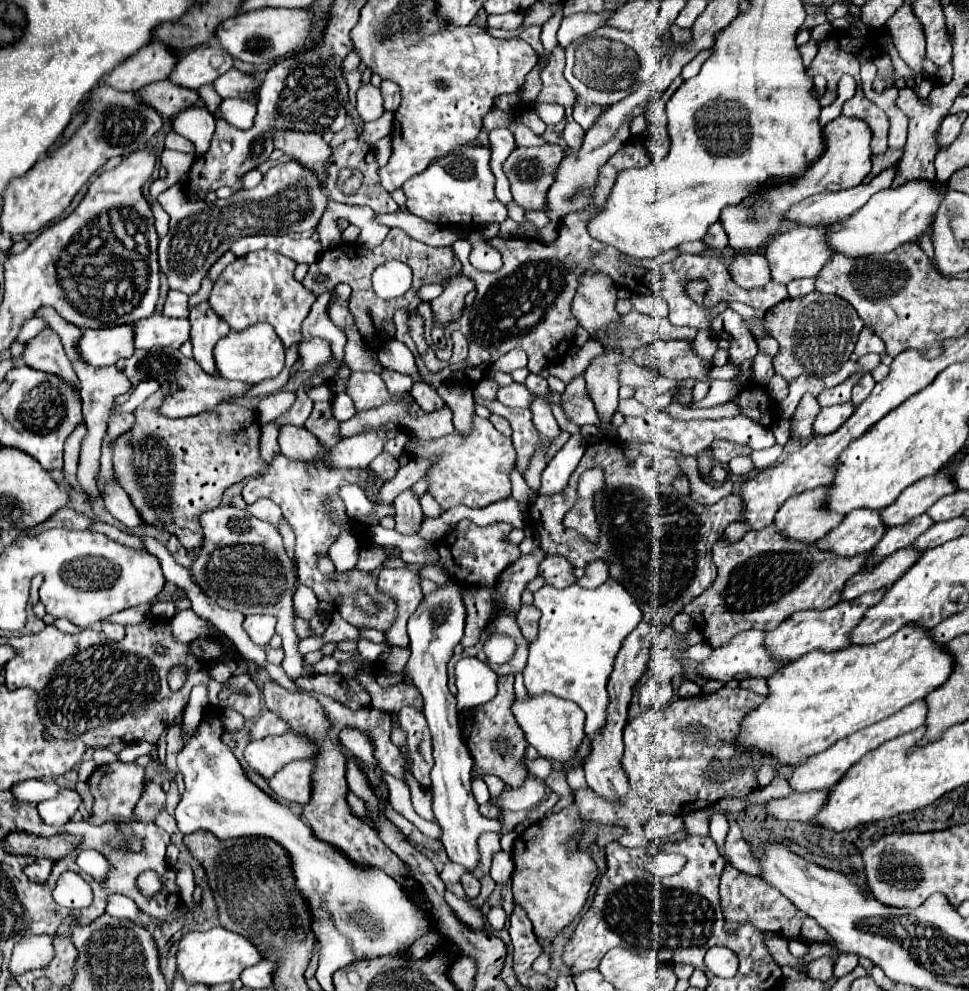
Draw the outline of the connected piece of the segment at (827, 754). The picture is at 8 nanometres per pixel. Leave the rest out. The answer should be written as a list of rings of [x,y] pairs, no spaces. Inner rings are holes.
[[[921,699],[921,701],[915,701],[913,705],[897,711],[893,717],[887,717],[885,721],[879,721],[875,725],[869,725],[869,729],[861,729],[861,733],[853,733],[837,743],[833,743],[829,749],[813,755],[813,759],[801,763],[795,767],[795,773],[791,775],[789,779],[789,785],[795,789],[795,791],[811,791],[811,789],[823,789],[823,787],[833,787],[863,755],[867,755],[869,751],[877,749],[879,745],[883,745],[885,741],[889,739],[895,739],[903,733],[909,733],[921,725],[925,725],[925,719],[927,719],[927,703]]]

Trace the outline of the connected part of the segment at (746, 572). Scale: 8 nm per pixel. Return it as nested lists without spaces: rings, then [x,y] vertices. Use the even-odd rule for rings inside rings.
[[[775,523],[751,531],[739,541],[729,541],[723,535],[713,545],[717,579],[695,601],[685,605],[683,613],[693,619],[695,629],[703,633],[705,641],[717,649],[737,633],[749,629],[773,631],[781,621],[801,609],[827,609],[839,603],[845,581],[851,579],[869,557],[871,551],[857,557],[837,557],[835,553],[819,549],[815,543],[783,537]]]

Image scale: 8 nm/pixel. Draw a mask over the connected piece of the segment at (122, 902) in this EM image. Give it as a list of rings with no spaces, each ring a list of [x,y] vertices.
[[[109,895],[107,913],[109,913],[111,917],[117,917],[117,919],[137,919],[139,907],[137,907],[135,901],[131,901],[129,897],[123,897],[123,895]]]

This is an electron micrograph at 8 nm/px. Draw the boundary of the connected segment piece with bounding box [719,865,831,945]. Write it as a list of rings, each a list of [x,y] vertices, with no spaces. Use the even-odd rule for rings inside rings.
[[[727,865],[719,879],[719,895],[721,895],[721,909],[731,925],[729,929],[735,929],[735,925],[747,921],[747,923],[753,923],[757,929],[777,933],[779,937],[785,937],[787,941],[829,943],[831,945],[827,931],[823,927],[819,927],[819,923],[813,917],[805,915],[803,911],[797,911],[797,907],[791,905],[791,901],[787,897],[783,897],[781,893],[773,893],[773,887],[769,883],[761,881],[759,877],[749,877],[743,873],[737,875],[737,869]]]

